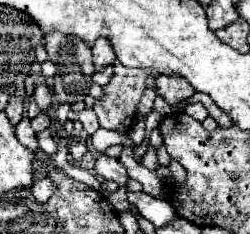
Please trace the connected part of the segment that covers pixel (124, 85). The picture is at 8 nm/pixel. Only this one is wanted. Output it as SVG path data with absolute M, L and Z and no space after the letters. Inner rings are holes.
M118 60L114 62L114 76L106 86L102 86L102 100L94 102L94 112L98 114L102 128L128 132L136 114L136 104L146 90L148 76L152 76L152 72L130 70L118 64Z

